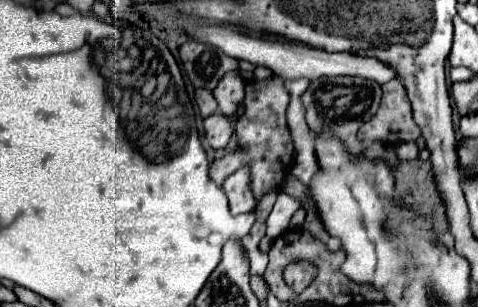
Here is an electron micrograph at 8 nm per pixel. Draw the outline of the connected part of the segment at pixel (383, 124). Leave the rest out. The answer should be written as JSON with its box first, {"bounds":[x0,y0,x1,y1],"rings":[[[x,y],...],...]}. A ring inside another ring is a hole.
{"bounds":[359,79,421,143],"rings":[[[393,79],[385,83],[381,89],[383,89],[383,99],[379,111],[373,115],[369,123],[365,123],[365,127],[361,127],[359,139],[363,143],[415,141],[421,135],[421,129],[413,121],[411,101],[407,97],[403,83],[399,79]]]}

